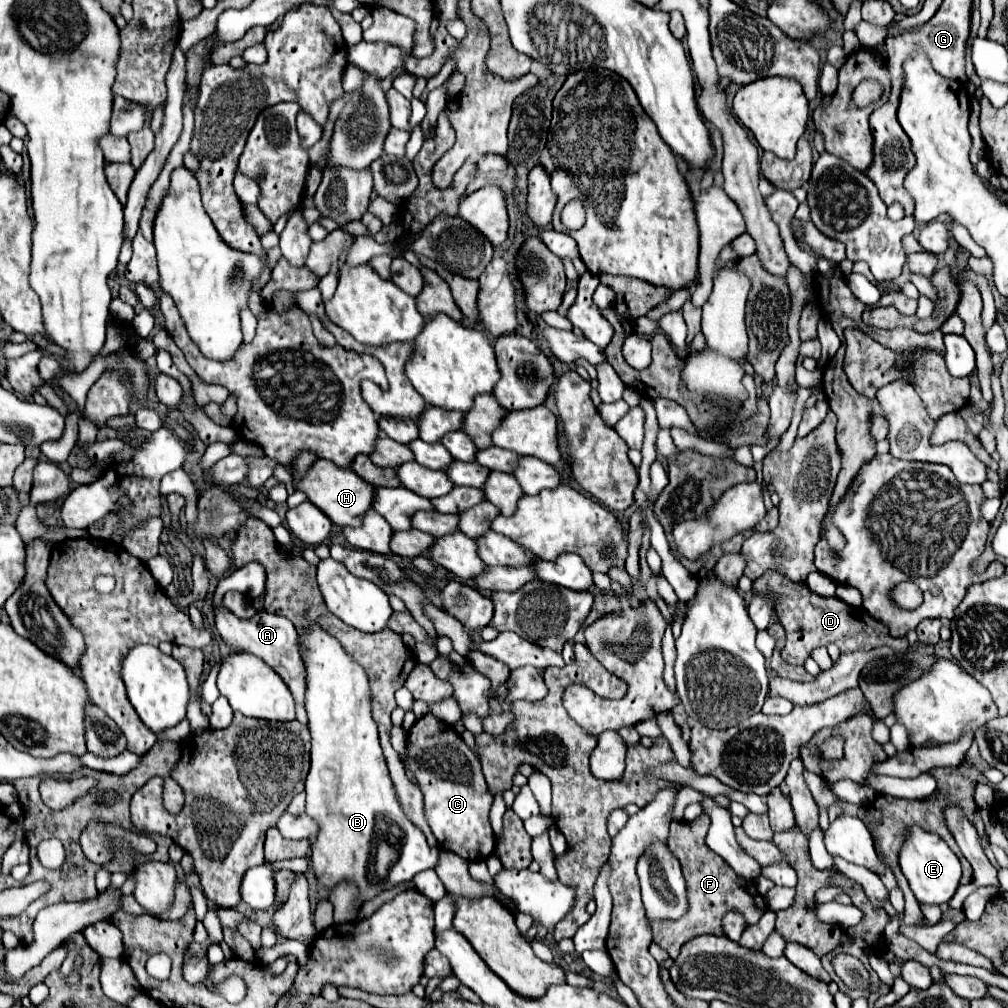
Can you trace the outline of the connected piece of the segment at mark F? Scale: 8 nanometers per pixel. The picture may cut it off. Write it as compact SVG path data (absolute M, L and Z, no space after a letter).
M701 815L691 823L685 821L673 821L671 823L671 833L667 839L667 845L673 849L673 855L679 859L681 867L683 867L683 875L687 881L687 913L679 919L679 921L657 921L649 919L649 927L653 931L653 945L649 947L651 955L661 963L665 959L675 959L679 955L679 949L685 941L697 937L697 935L705 935L705 933L713 933L713 935L723 935L721 929L721 917L723 913L737 909L749 925L757 923L759 917L767 911L767 903L765 899L757 893L755 883L753 881L739 881L739 877L735 877L735 873L731 873L731 867L717 855L713 853L707 843L705 843L705 835L709 829L709 817Z

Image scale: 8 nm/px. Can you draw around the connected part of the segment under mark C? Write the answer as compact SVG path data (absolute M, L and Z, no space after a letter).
M421 717L407 733L403 765L425 795L425 817L439 847L457 853L465 861L487 859L495 851L495 835L489 825L493 795L487 791L479 757L459 733L435 717Z

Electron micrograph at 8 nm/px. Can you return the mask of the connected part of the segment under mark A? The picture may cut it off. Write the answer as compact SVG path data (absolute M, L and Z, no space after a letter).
M225 605L215 607L215 627L219 635L233 647L239 647L241 651L253 653L261 657L279 677L285 681L285 685L291 689L295 701L305 699L305 673L303 673L303 663L299 655L299 643L297 643L297 631L293 623L287 617L281 615L271 615L271 613L257 613L253 619L239 619L233 615Z

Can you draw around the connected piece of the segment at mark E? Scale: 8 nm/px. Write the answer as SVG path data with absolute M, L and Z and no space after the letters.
M913 827L911 837L903 843L899 851L899 865L903 875L909 881L909 887L919 903L941 905L945 907L955 895L961 879L961 863L957 855L947 847L947 843L939 835L931 835L919 827Z

